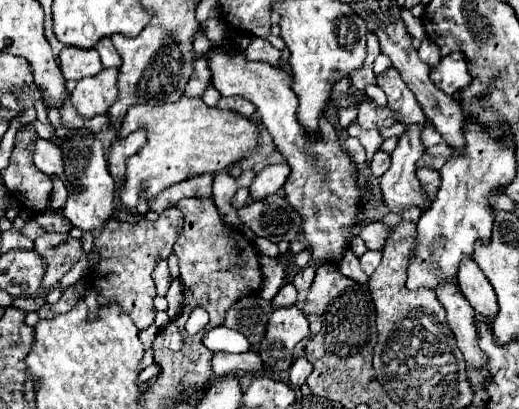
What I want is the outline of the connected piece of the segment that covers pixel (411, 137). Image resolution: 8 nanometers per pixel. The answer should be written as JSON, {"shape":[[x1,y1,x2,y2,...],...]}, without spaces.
{"shape":[[410,124,404,134,398,138,396,150,390,154,390,168,380,178,384,202,392,212,400,212,408,206,426,208,428,200,422,194,420,182,416,178,416,160,424,154,424,144,420,140,422,130,428,126,424,124]]}

